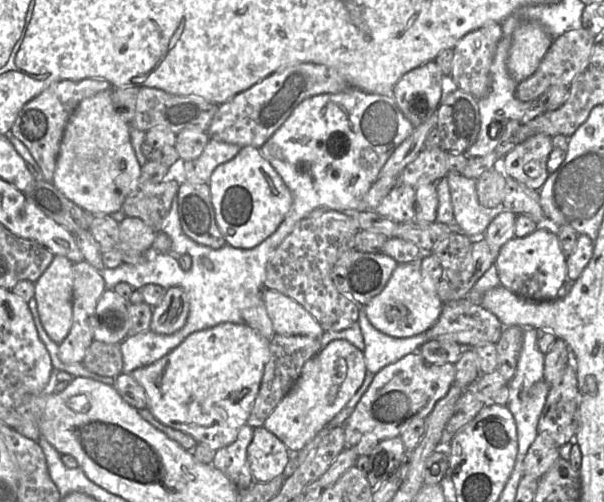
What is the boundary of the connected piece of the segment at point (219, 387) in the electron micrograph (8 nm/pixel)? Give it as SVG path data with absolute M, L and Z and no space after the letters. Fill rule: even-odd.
M224 322L191 333L166 356L134 370L131 375L143 387L147 396L147 409L158 421L190 435L198 444L205 444L217 451L232 444L239 429L247 423L270 357L269 348L270 340L249 325Z

